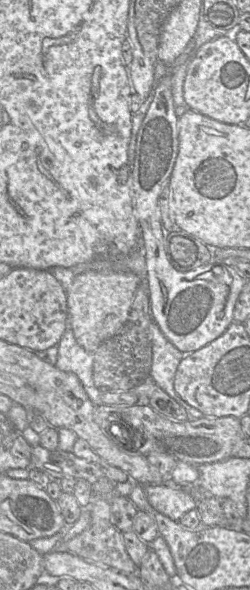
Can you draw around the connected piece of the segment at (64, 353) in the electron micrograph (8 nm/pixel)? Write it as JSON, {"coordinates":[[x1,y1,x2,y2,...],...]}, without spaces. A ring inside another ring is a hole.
{"coordinates":[[69,317,66,330,57,347,58,356,55,367,75,374,93,404,102,404,102,392,93,381,93,353,87,352,77,343,69,323]]}

